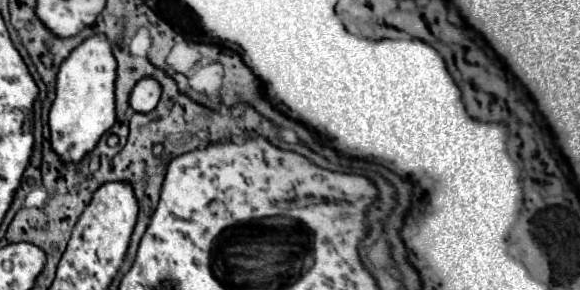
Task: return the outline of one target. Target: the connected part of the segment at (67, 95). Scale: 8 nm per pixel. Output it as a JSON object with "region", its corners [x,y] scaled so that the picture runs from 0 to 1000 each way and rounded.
{"region":[[[160,121],[147,134],[105,217],[98,252],[98,334],[84,390],[88,514],[109,562],[136,562],[164,514],[174,466],[198,424],[198,238],[202,210],[191,183],[191,148],[181,128]]]}

